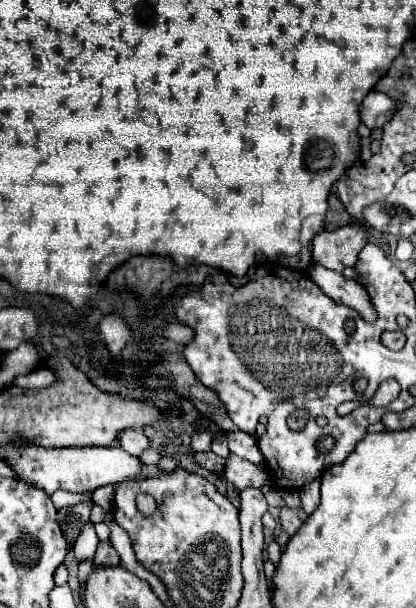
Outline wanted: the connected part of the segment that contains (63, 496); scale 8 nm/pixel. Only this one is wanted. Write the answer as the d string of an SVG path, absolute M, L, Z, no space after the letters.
M55 491L53 493L53 505L57 509L61 507L73 507L77 503L89 503L91 501L91 495L81 495L81 493L71 493L71 491Z

